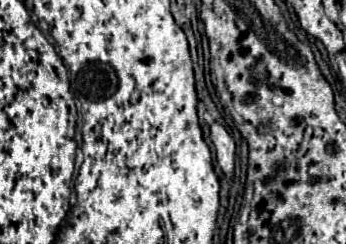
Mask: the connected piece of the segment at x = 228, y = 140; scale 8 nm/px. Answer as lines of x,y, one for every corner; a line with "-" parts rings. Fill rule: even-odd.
220,122
210,124
210,140
214,142
216,148
216,160
222,166
222,170
232,176
234,172
234,140
226,132
226,128

